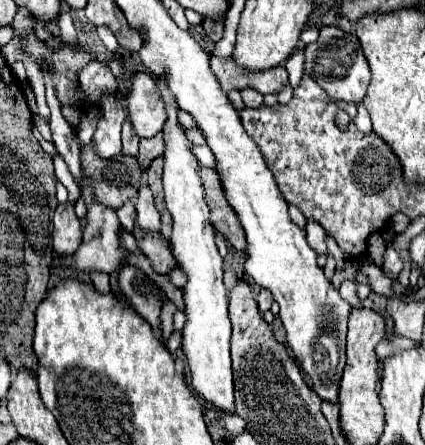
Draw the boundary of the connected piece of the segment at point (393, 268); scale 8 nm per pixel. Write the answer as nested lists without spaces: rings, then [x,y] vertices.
[[[386,247],[386,253],[384,253],[384,269],[382,269],[384,275],[390,277],[392,281],[396,281],[398,275],[400,275],[400,271],[402,271],[402,267],[404,267],[404,261],[396,253],[396,249],[394,247]]]

